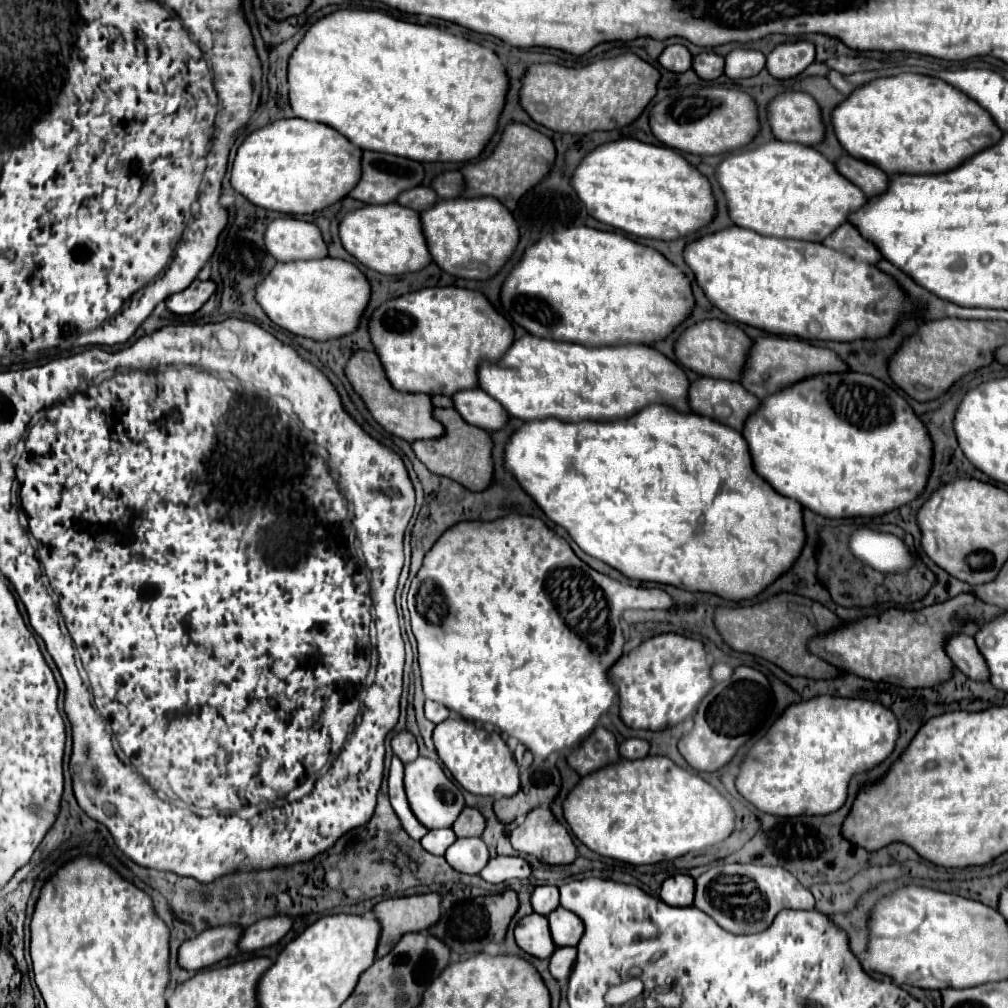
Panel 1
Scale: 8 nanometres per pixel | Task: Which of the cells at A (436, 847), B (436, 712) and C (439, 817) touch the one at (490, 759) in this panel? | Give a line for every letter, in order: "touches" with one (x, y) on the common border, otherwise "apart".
A: apart
B: touches (443, 719)
C: touches (456, 782)

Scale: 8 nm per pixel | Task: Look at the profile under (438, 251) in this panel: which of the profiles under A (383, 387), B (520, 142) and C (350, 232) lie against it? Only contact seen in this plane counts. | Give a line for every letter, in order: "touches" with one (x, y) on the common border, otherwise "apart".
A: apart
B: touches (488, 196)
C: touches (425, 238)

